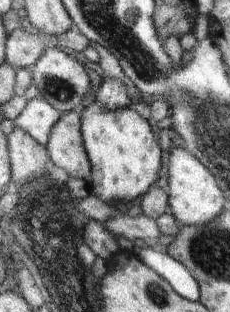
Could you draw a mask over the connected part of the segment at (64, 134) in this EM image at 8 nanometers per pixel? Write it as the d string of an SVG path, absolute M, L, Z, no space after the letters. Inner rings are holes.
M80 112L61 114L51 129L46 148L53 165L62 167L73 178L89 179L91 163L83 142Z

